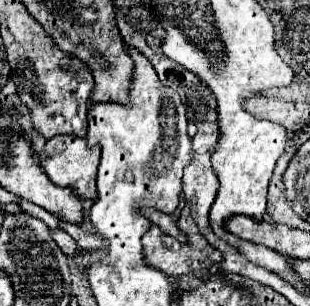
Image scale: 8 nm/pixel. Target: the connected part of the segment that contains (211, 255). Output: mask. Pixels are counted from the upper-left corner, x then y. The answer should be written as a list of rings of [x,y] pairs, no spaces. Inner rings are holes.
[[[186,203],[186,207],[180,213],[178,219],[178,227],[180,231],[186,235],[186,243],[174,239],[172,235],[166,235],[158,225],[154,225],[144,237],[142,237],[142,245],[144,245],[144,253],[146,257],[150,257],[150,265],[160,267],[164,273],[170,273],[172,277],[184,275],[184,273],[192,273],[196,269],[210,269],[212,265],[218,265],[222,261],[222,255],[198,233],[198,227],[194,225],[194,219],[190,217],[190,205]]]

